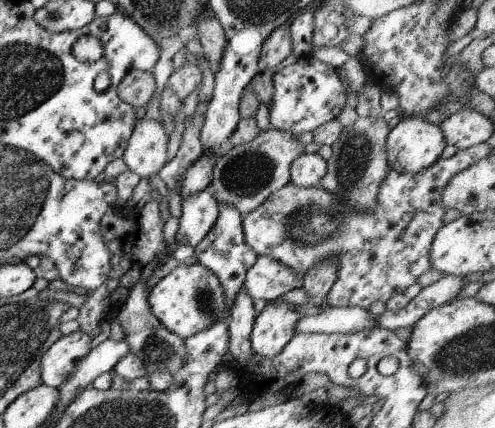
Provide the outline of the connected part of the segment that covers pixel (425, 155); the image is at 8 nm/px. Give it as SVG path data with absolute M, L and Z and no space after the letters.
M401 117L385 138L385 160L388 168L395 172L415 174L429 168L439 158L445 145L439 125L431 124L421 117Z

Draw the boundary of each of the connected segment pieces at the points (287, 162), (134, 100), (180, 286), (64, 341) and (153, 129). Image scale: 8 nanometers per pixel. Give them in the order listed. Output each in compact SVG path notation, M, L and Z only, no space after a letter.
M270 127L258 131L251 142L230 147L215 161L207 190L215 197L217 204L233 206L241 217L245 216L255 210L267 196L290 182L289 166L304 153L304 147L291 132L281 132Z
M131 69L126 71L118 82L116 93L121 102L135 109L139 106L145 107L147 101L154 95L155 88L152 71Z
M181 262L150 288L147 304L151 314L161 325L184 339L207 330L215 320L219 320L225 306L225 298L215 274L199 263L188 265L187 262Z
M77 330L55 340L39 360L41 383L57 388L71 374L75 364L87 356L92 339L89 334Z
M134 118L133 130L127 139L122 162L126 170L149 180L167 162L167 136L155 119Z

